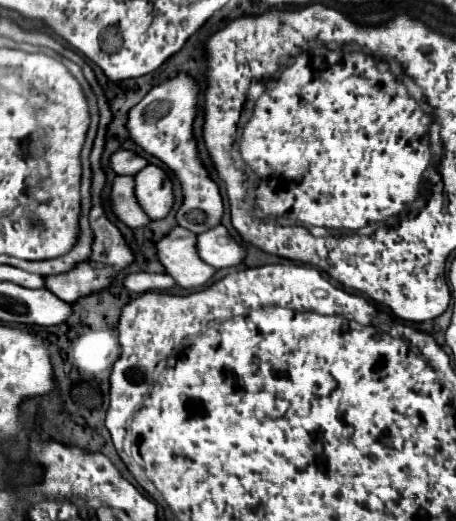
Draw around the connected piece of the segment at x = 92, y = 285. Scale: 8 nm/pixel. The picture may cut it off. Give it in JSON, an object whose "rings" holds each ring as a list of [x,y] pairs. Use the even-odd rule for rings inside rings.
{"rings":[[[100,126],[98,128],[98,138],[94,142],[94,148],[92,148],[92,154],[90,154],[90,162],[92,162],[92,210],[90,210],[90,224],[94,228],[94,256],[92,260],[88,260],[86,264],[78,264],[78,268],[74,268],[74,272],[66,272],[66,276],[48,276],[46,278],[46,288],[50,292],[54,292],[58,298],[62,298],[64,302],[68,304],[74,304],[78,302],[80,298],[86,298],[90,294],[96,294],[100,290],[106,290],[110,288],[110,284],[114,284],[116,276],[126,270],[134,260],[134,252],[132,248],[126,244],[122,232],[118,230],[116,224],[112,224],[104,212],[104,186],[106,186],[106,176],[104,168],[102,168],[102,152],[104,152],[104,138],[106,138],[106,126]]]}

